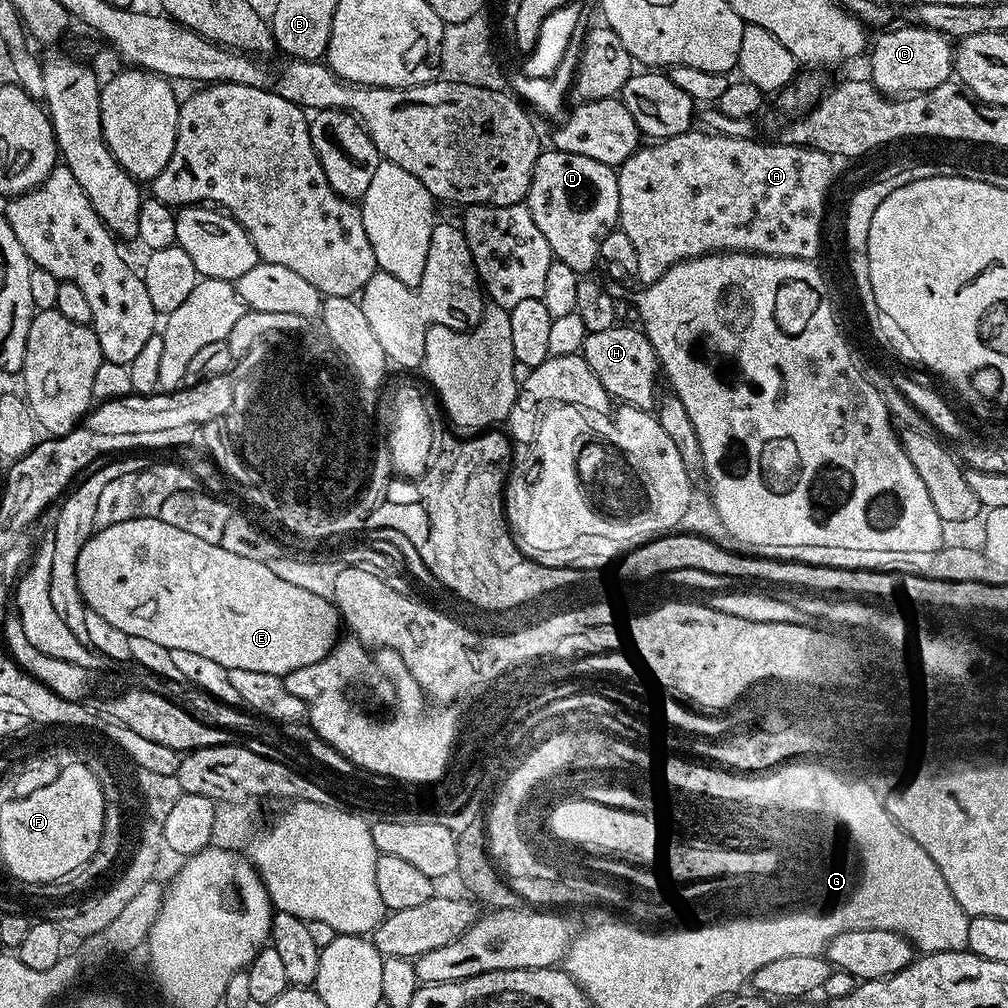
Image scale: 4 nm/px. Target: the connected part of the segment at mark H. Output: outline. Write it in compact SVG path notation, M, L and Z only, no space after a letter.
M615 326L598 333L587 333L584 340L582 355L586 366L594 370L598 382L607 390L613 401L629 404L652 412L658 403L656 392L656 375L661 375L660 359L656 357L654 346L647 334L639 327L621 328Z

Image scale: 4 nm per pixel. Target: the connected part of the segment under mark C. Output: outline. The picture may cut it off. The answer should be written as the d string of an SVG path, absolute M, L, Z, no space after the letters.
M911 22L901 23L901 28L897 26L889 27L881 31L880 36L871 41L870 56L872 52L872 73L870 79L872 85L885 96L899 98L901 96L912 96L915 92L925 92L934 90L934 86L942 86L949 83L954 76L954 44L949 37L935 32L929 28L922 28L919 24Z

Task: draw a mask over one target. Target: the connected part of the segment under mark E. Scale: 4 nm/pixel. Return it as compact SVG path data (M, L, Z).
M151 516L150 518L134 518L130 522L118 522L114 526L102 529L93 534L86 542L79 554L78 560L78 576L80 592L84 597L84 601L87 607L93 612L97 612L103 616L112 626L118 626L118 630L122 630L126 635L138 638L146 638L149 642L158 642L161 646L166 646L169 650L191 650L193 654L203 654L205 658L212 659L213 662L218 662L220 666L227 669L237 668L238 670L254 670L259 673L272 674L276 676L285 677L289 672L298 670L302 666L310 666L312 663L318 663L320 661L327 661L332 655L332 647L336 644L336 620L338 624L338 612L334 607L331 599L319 596L316 593L312 593L310 590L302 589L299 586L291 585L290 582L282 582L282 578L278 578L278 574L274 574L274 570L267 563L262 561L252 561L250 558L242 558L238 553L232 553L223 543L211 544L206 542L202 538L194 538L194 534L186 534L186 530L178 530L178 526L170 526L166 522L162 522L159 518Z

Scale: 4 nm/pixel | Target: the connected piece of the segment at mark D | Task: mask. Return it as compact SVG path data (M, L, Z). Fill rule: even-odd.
M553 148L543 149L535 162L524 203L550 243L553 257L578 274L594 270L606 234L615 231L619 223L616 173L597 159Z

